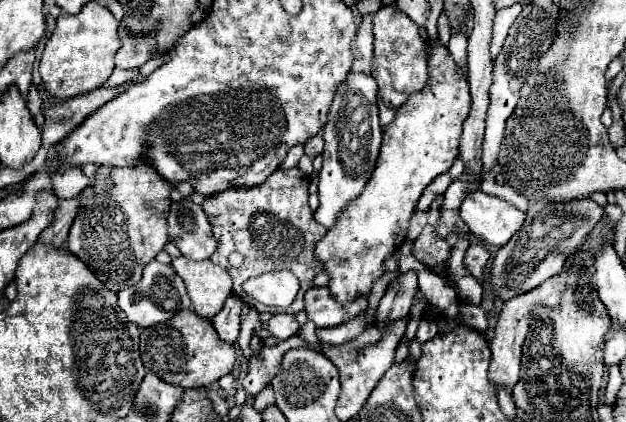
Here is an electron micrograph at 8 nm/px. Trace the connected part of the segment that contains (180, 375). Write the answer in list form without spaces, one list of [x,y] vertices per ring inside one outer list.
[[[193,311],[175,313],[169,321],[157,323],[141,329],[141,361],[145,369],[167,383],[181,385],[185,389],[209,387],[217,383],[223,375],[231,373],[235,365],[235,347],[227,341],[221,341],[211,319],[199,317]]]

